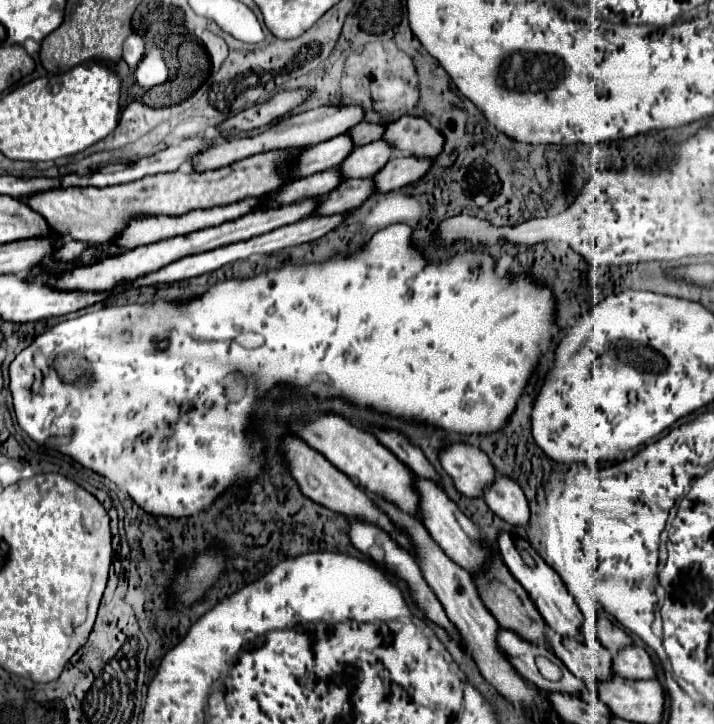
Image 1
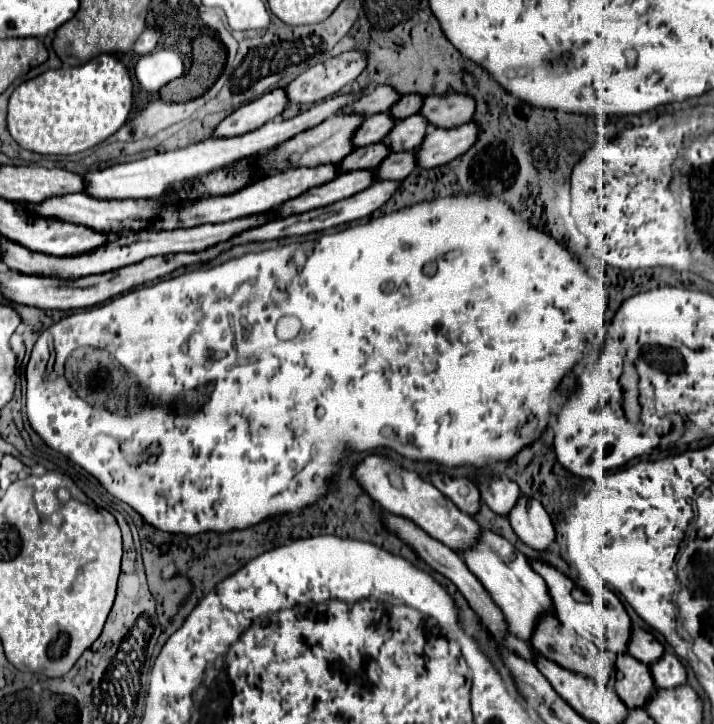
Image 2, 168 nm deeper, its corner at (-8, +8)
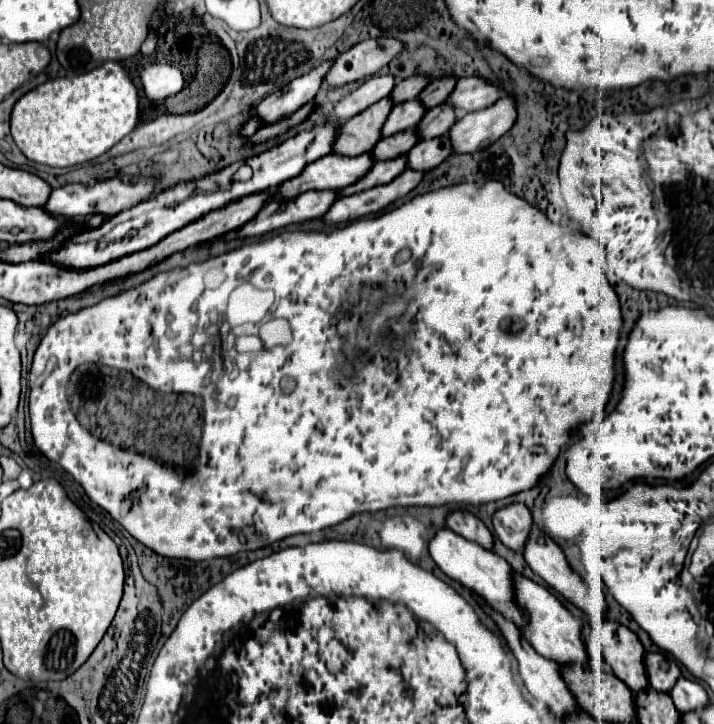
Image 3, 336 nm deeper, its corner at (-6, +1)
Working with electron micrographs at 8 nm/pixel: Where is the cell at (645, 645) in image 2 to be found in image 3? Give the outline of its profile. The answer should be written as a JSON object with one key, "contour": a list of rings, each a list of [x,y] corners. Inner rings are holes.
{"contour":[[[647,653],[645,657],[645,667],[647,667],[647,677],[649,683],[655,691],[665,691],[669,693],[673,689],[673,683],[677,683],[681,671],[677,673],[677,663],[663,655],[663,653]]]}

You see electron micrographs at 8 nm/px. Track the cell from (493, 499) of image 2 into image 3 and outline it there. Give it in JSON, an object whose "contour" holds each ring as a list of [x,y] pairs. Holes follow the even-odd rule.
{"contour":[[[513,503],[493,515],[493,527],[495,535],[505,547],[523,553],[529,533],[533,529],[533,517],[523,503]]]}

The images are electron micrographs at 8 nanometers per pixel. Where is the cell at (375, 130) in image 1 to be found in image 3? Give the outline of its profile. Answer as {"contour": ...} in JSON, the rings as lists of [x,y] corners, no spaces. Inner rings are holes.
{"contour":[[[441,77],[441,79],[435,79],[431,81],[419,95],[419,99],[423,101],[425,107],[437,107],[441,103],[447,101],[447,97],[453,93],[453,87],[457,85],[457,77]]]}

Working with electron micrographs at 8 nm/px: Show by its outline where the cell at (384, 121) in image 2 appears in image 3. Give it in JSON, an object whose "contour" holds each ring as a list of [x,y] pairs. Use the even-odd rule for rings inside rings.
{"contour":[[[419,99],[397,103],[383,125],[383,137],[395,135],[397,131],[409,131],[409,127],[417,127],[425,115],[425,105]]]}

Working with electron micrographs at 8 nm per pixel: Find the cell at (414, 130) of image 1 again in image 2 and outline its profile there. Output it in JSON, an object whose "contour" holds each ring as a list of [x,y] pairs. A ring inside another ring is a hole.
{"contour":[[[451,94],[451,96],[427,96],[423,100],[423,106],[419,114],[431,124],[439,128],[457,128],[471,120],[475,110],[475,102],[469,96],[463,94]]]}

